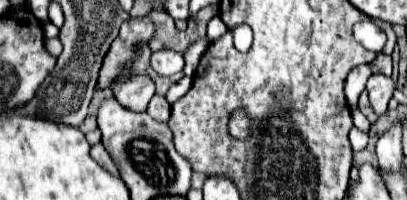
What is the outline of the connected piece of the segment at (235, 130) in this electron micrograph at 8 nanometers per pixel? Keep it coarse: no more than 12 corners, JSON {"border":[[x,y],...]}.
{"border":[[243,110],[229,120],[229,134],[245,140],[251,134],[251,120]]}

